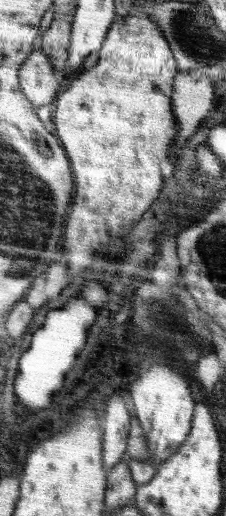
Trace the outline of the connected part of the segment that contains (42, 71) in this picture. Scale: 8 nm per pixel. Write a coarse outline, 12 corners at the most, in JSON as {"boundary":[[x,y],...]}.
{"boundary":[[36,50],[19,69],[19,86],[36,107],[58,83],[52,61]]}

